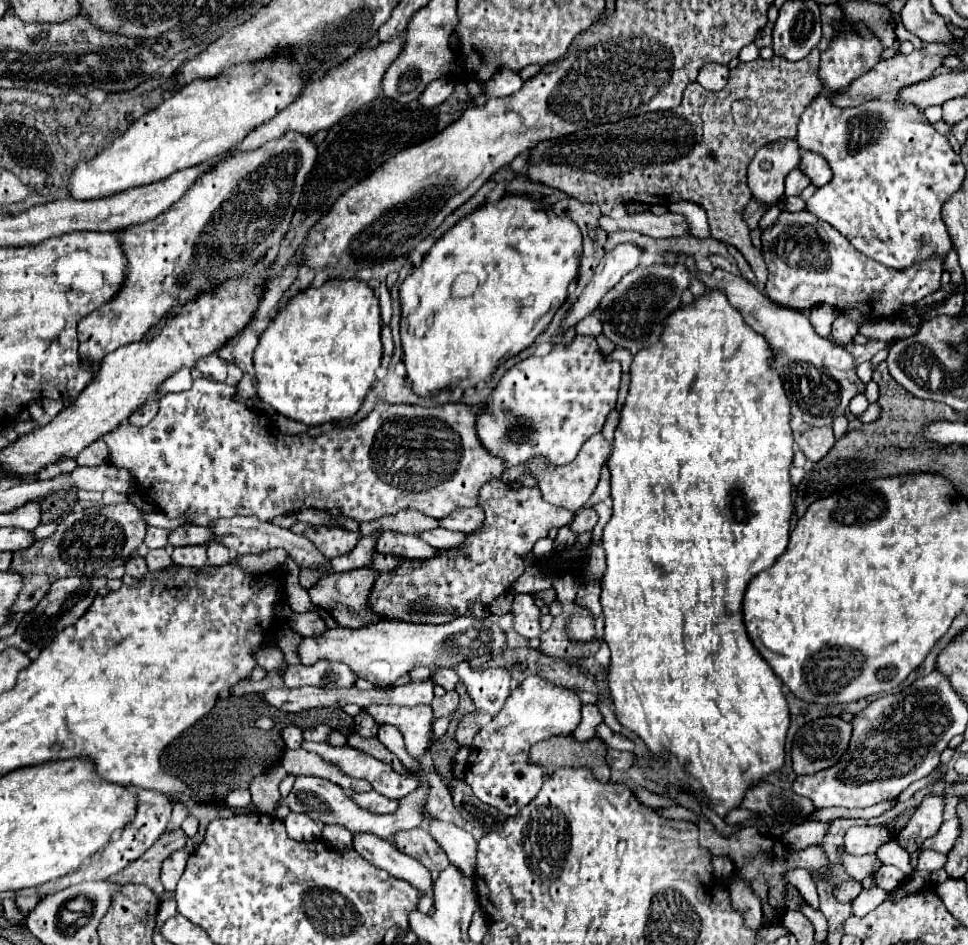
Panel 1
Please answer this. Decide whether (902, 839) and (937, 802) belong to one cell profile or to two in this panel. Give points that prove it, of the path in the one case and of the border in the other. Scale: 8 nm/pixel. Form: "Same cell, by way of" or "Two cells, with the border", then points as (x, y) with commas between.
Same cell, by way of (913, 824)

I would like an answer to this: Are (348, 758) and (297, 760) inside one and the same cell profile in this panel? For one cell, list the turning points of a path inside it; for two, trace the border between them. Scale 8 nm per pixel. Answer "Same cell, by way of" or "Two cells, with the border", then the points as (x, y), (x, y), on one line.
Two cells, with the border (302, 748), (318, 753), (323, 759), (329, 761), (330, 764), (341, 768), (342, 772), (347, 773), (347, 775), (366, 780)

